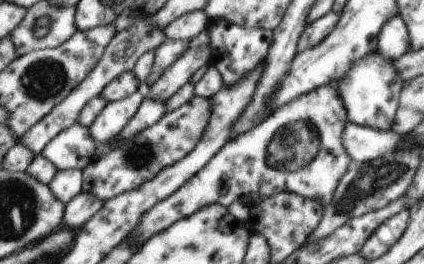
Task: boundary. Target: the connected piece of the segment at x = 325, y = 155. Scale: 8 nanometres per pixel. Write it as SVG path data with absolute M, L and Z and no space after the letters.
M330 82L304 95L299 95L291 102L277 107L254 129L239 135L235 140L226 142L225 146L196 175L193 175L172 195L151 207L139 219L139 224L126 239L132 240L140 247L155 233L165 230L175 221L192 215L202 207L220 204L228 208L234 202L250 206L278 192L298 194L303 198L317 201L323 206L330 203L340 178L347 172L350 165L354 164L342 145L341 137L347 119L345 105L339 96L338 89L338 82Z

